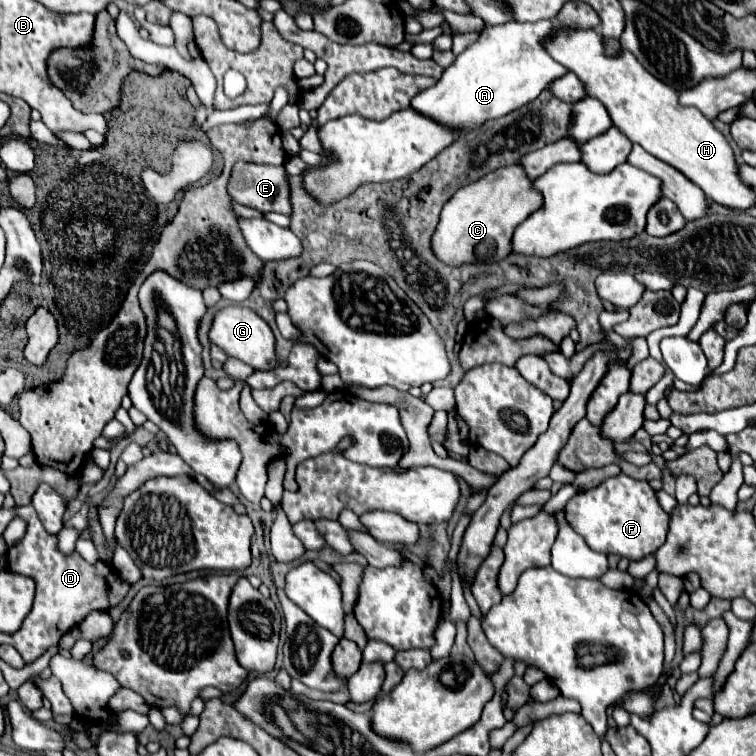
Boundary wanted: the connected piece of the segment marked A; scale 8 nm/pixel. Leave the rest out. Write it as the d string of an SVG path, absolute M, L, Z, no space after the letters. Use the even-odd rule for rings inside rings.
M513 20L499 26L485 26L479 40L455 58L455 62L443 72L441 80L411 100L411 108L439 124L463 132L471 132L485 120L501 118L507 112L521 108L535 100L551 82L569 72L555 62L545 48L545 42L559 30L561 28L555 20Z

